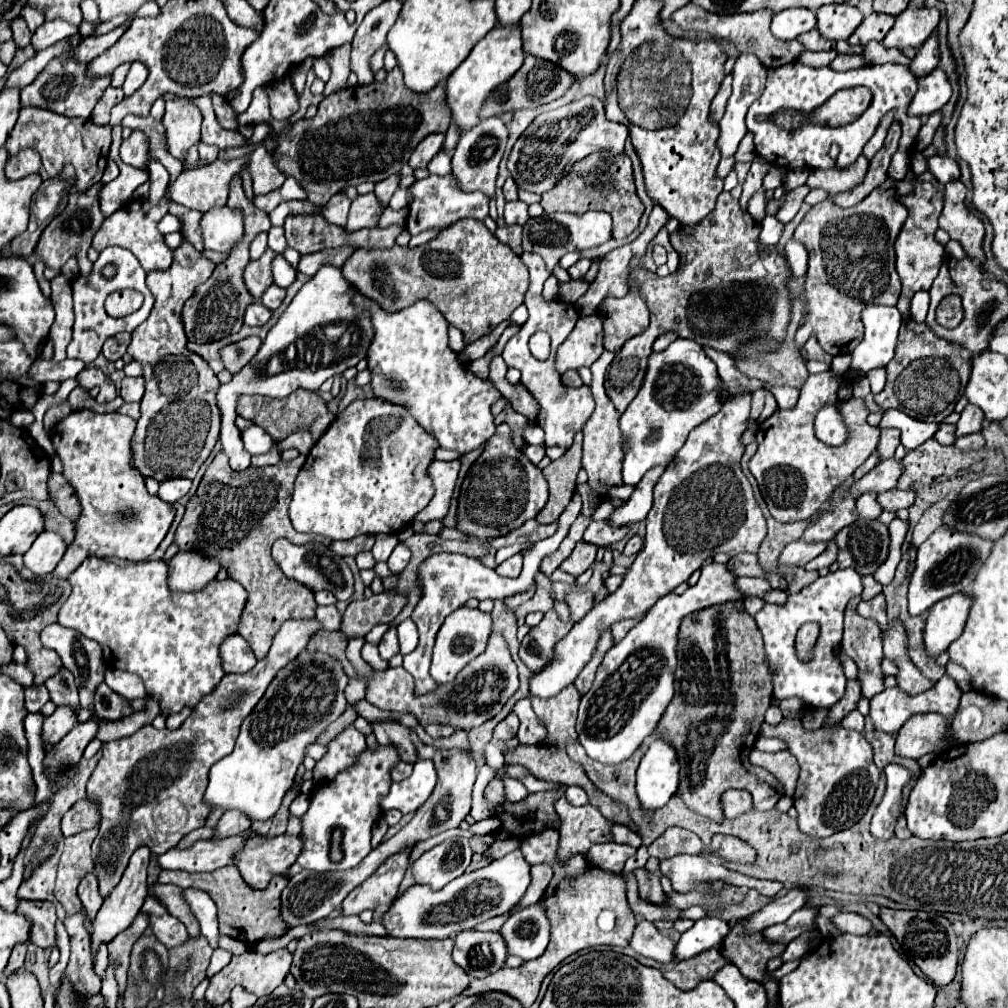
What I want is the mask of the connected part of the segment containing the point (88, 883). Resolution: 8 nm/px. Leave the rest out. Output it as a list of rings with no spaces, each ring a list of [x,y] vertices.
[[[93,873],[85,875],[83,881],[79,884],[79,889],[77,889],[77,895],[83,903],[83,913],[87,919],[95,919],[95,913],[99,911],[101,903],[103,903],[103,897],[99,895],[99,889],[97,889],[97,877]]]

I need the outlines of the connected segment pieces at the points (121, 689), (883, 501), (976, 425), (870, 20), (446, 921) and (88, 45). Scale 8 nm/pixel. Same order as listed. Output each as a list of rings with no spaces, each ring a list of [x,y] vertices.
[[[107,669],[105,683],[115,693],[119,693],[123,699],[127,699],[127,701],[135,701],[135,699],[145,699],[147,697],[143,681],[137,679],[137,675],[131,675],[131,673],[113,673],[111,669]]]
[[[891,489],[891,491],[885,491],[885,493],[879,493],[877,501],[883,509],[887,511],[897,511],[897,509],[903,509],[903,507],[911,507],[913,501],[915,501],[915,491],[901,491],[901,489]]]
[[[967,405],[961,413],[961,419],[957,423],[957,437],[963,437],[963,435],[971,435],[971,433],[977,433],[981,431],[981,423],[983,423],[983,411],[975,405]]]
[[[873,13],[863,19],[863,23],[855,29],[855,33],[847,39],[849,45],[865,45],[869,41],[883,41],[883,35],[893,27],[895,17]]]
[[[517,849],[483,869],[453,879],[441,891],[433,891],[427,885],[413,885],[399,899],[395,899],[391,909],[383,915],[383,925],[391,937],[419,939],[445,939],[459,931],[473,929],[477,923],[509,913],[519,905],[531,883],[529,869],[531,865]]]
[[[129,23],[105,33],[105,35],[93,35],[93,37],[87,37],[83,39],[83,43],[75,49],[75,59],[79,63],[89,63],[93,61],[97,55],[101,55],[103,51],[107,51],[111,45],[115,45],[119,41],[119,37],[127,31]]]

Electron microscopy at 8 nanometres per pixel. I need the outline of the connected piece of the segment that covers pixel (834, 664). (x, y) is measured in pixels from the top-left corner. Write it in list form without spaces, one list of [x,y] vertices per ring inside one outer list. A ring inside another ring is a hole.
[[[839,569],[835,573],[827,573],[825,577],[819,577],[815,583],[805,587],[801,593],[791,593],[785,605],[769,605],[753,617],[757,621],[759,631],[763,633],[765,651],[769,655],[769,665],[775,671],[773,675],[773,697],[785,699],[785,697],[801,697],[807,709],[817,707],[833,707],[845,691],[845,675],[843,667],[837,661],[835,653],[841,645],[841,633],[843,633],[843,611],[851,597],[861,595],[861,575],[851,569]],[[815,621],[821,625],[821,635],[817,639],[817,645],[813,649],[813,659],[809,663],[803,663],[795,657],[795,633],[797,629],[807,623]]]

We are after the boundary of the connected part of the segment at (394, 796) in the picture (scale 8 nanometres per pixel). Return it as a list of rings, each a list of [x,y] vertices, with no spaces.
[[[419,759],[413,767],[411,777],[399,783],[391,781],[391,793],[387,793],[387,797],[383,797],[383,803],[379,805],[383,807],[383,811],[399,809],[401,813],[413,813],[427,801],[427,797],[435,787],[435,781],[437,775],[435,775],[433,761]]]

